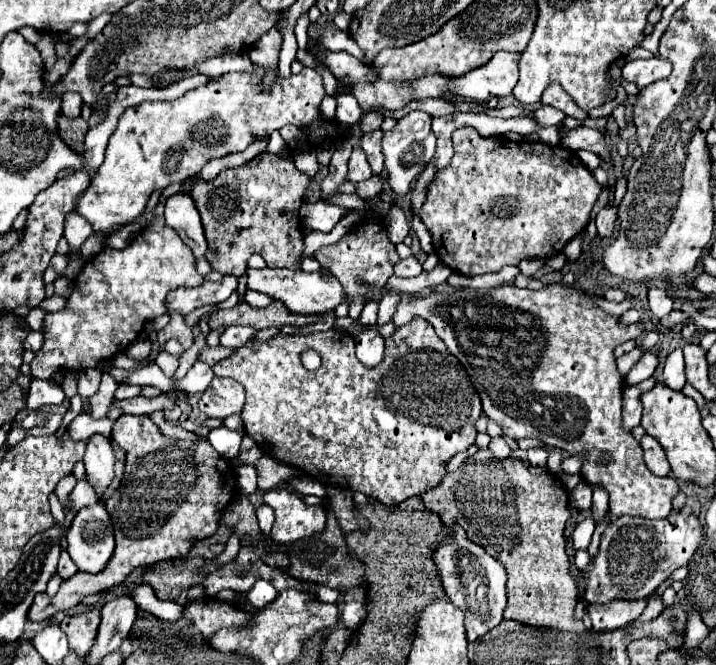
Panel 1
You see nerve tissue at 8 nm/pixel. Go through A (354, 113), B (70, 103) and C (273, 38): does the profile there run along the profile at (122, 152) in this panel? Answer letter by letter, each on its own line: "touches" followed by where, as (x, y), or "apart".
A: touches (340, 124)
B: apart
C: touches (263, 77)

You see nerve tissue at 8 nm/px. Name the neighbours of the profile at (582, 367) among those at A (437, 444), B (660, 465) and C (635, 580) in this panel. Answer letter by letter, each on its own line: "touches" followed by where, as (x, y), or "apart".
A: touches (451, 354)
B: touches (648, 466)
C: touches (643, 517)

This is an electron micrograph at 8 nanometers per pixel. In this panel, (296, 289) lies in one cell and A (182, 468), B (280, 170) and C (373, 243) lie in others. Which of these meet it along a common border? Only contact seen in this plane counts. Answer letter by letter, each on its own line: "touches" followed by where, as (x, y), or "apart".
A: apart
B: touches (284, 267)
C: touches (341, 286)

